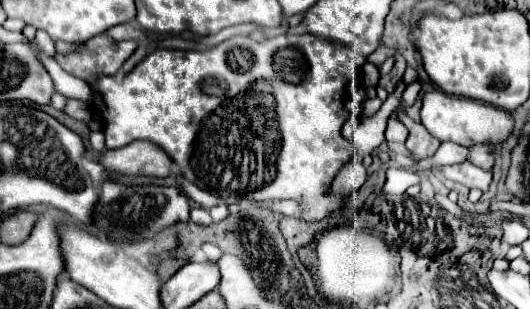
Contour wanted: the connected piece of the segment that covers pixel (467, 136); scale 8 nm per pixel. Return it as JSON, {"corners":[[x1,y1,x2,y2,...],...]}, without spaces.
{"corners":[[432,88,424,96,422,104,422,124,426,130,436,136,438,140,450,140,462,146,476,146,476,144,490,144,490,146,502,146,514,128,514,116,512,112,506,112,502,108,490,106,480,100,470,98,458,98,442,92,440,88]]}

